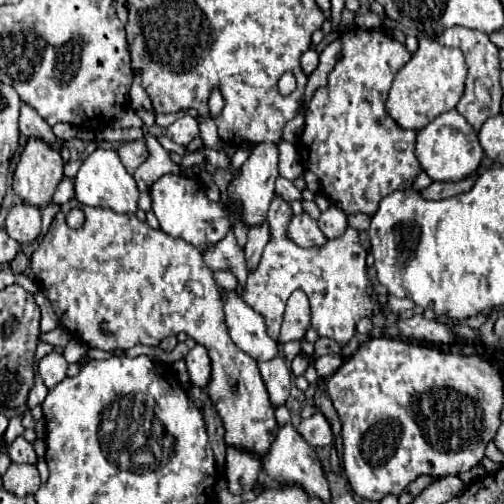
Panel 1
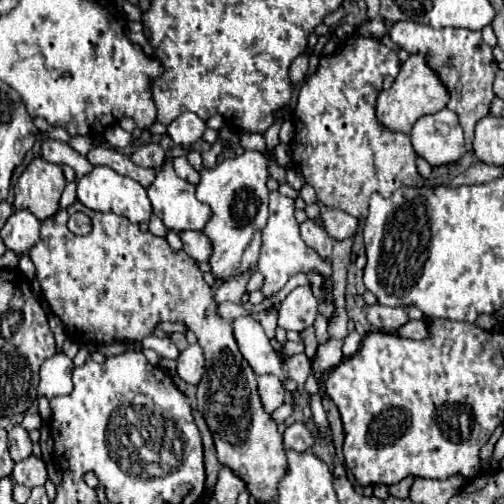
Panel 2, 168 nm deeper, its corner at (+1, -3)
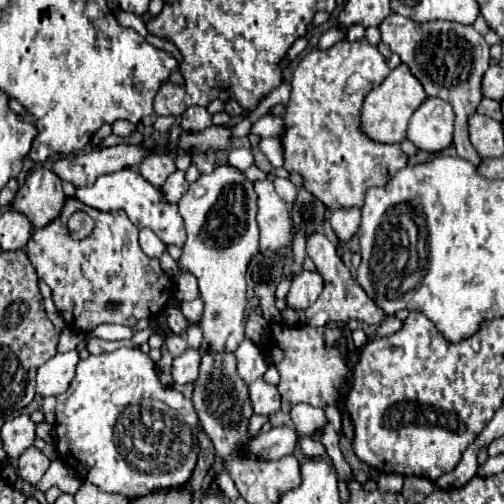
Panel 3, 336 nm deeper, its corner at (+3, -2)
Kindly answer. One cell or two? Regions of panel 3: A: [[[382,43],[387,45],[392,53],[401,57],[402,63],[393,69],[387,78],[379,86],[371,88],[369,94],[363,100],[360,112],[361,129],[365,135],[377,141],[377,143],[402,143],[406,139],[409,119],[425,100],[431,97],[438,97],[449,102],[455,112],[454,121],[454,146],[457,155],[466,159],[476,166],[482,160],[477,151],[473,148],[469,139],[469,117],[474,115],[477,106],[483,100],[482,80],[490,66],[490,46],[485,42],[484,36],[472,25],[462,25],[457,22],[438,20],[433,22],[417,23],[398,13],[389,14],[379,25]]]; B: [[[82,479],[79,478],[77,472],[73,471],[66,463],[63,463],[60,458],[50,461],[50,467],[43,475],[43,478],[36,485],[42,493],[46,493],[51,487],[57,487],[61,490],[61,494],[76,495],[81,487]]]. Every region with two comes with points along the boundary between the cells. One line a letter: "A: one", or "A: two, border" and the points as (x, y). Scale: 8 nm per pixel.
A: two, border (402, 63), (412, 72), (429, 95)
B: one

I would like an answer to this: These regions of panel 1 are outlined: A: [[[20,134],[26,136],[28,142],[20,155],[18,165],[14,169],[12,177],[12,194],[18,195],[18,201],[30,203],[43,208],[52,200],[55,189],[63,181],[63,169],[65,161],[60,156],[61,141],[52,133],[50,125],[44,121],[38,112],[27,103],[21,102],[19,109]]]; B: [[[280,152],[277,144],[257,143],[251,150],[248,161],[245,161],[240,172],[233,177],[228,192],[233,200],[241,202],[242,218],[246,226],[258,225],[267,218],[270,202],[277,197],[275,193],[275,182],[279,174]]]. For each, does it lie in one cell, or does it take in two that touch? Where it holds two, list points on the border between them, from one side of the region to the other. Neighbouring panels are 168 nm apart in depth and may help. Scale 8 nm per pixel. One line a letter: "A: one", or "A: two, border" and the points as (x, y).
A: two, border (29, 138), (37, 136), (59, 149)
B: one

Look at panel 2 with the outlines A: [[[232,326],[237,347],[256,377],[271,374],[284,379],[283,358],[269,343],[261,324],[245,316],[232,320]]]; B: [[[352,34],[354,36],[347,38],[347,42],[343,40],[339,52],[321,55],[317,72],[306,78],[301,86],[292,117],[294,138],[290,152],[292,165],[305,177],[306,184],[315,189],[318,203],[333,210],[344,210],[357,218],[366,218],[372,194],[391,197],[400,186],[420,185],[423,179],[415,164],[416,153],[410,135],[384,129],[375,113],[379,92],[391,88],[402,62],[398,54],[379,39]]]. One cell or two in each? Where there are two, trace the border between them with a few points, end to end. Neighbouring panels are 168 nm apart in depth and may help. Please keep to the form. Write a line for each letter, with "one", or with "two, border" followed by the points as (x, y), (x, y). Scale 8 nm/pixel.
A: one
B: one

